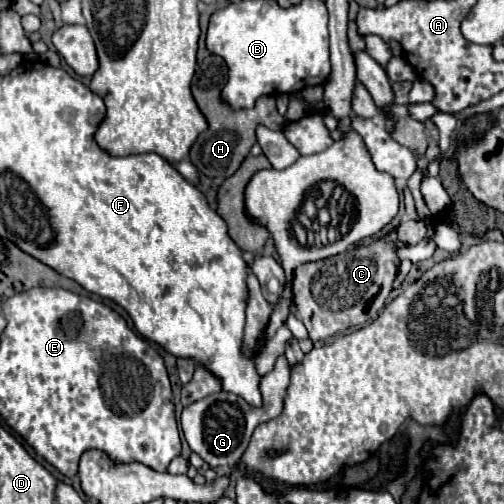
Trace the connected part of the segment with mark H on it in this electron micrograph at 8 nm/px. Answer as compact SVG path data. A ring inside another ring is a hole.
M211 54L197 66L195 78L191 82L193 98L199 106L199 110L205 114L205 118L209 122L209 128L193 144L189 160L199 168L201 174L205 174L209 178L229 178L237 172L237 168L247 158L251 146L257 140L255 138L255 128L259 124L265 124L271 130L275 126L277 126L277 130L283 130L283 116L279 116L279 112L277 112L275 96L259 98L255 108L251 108L251 110L237 110L237 128L235 128L235 110L229 108L229 104L225 104L223 98L221 98L221 90L225 88L227 78L229 78L229 70L227 70L225 60L221 60L221 56L217 56L217 54ZM273 112L277 112L277 118L275 118Z

